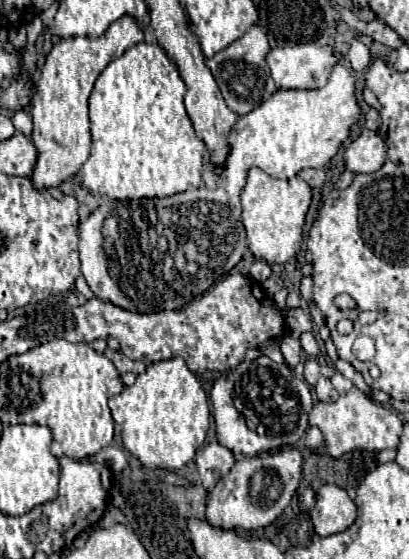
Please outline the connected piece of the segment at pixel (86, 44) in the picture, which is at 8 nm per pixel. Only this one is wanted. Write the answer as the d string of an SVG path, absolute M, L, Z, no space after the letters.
M133 17L117 19L105 35L97 39L87 37L67 37L53 45L47 61L41 69L41 77L35 83L33 101L31 101L31 119L33 133L31 141L37 147L37 165L31 175L35 189L59 187L69 177L73 177L89 157L91 133L89 133L89 115L87 99L93 89L95 79L115 57L121 57L125 49L143 41L143 31Z

